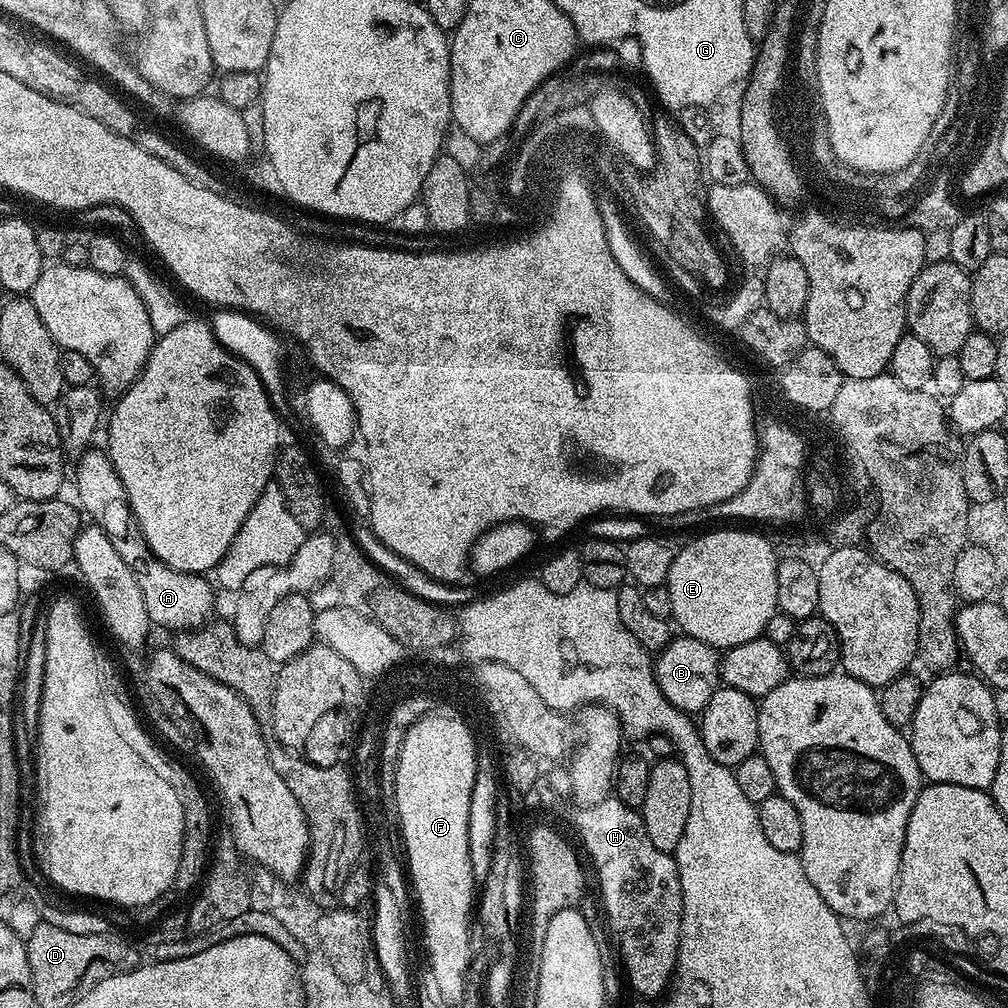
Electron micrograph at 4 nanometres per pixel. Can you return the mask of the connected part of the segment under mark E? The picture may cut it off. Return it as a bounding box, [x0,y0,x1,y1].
[666,528,778,650]

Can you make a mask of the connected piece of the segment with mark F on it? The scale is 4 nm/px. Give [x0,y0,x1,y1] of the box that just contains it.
[400,716,478,1005]

